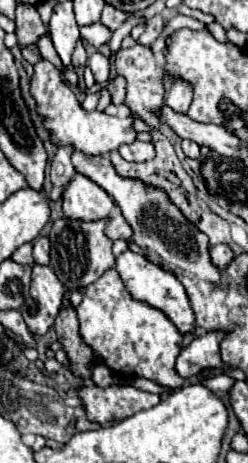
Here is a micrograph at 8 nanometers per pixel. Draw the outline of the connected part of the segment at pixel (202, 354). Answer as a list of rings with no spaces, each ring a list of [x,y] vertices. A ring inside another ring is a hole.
[[[208,331],[196,337],[178,357],[176,371],[180,377],[194,377],[206,369],[223,370],[231,368],[220,357],[220,343],[226,331]]]

